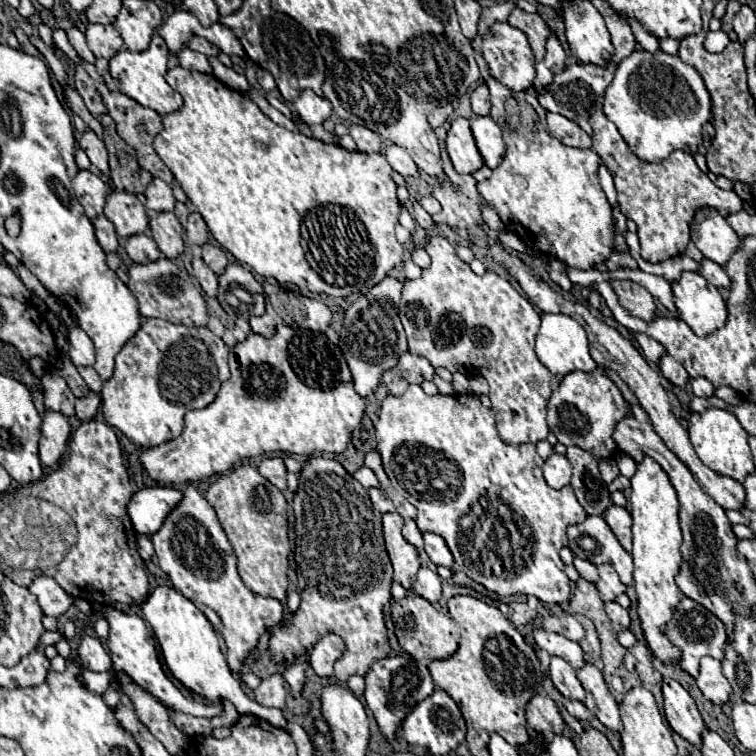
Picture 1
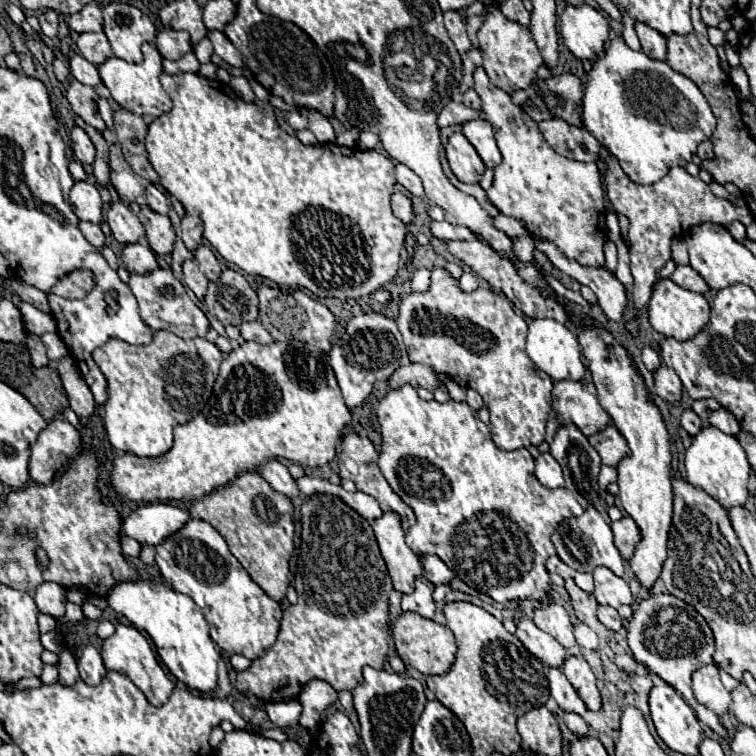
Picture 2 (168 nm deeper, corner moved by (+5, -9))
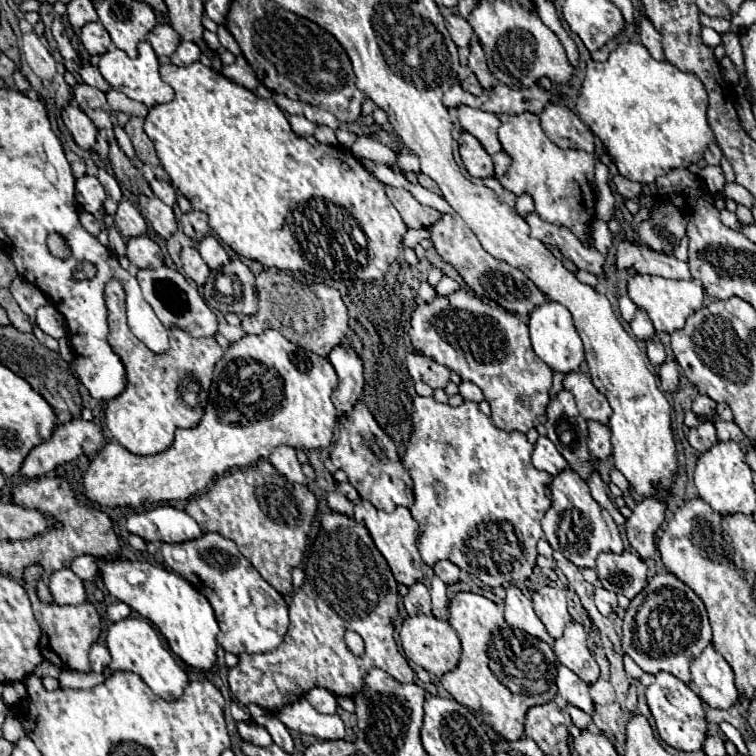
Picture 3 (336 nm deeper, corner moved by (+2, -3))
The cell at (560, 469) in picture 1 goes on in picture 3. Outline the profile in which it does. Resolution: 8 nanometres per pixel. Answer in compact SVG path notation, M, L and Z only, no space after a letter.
M539 436L535 442L535 450L533 450L533 466L553 476L565 470L565 466L569 464L565 462L561 452L555 448L555 444L547 436Z

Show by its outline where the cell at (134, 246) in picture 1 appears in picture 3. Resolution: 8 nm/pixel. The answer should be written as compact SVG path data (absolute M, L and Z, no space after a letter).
M137 236L127 242L127 258L137 268L159 268L163 266L161 248L149 236Z

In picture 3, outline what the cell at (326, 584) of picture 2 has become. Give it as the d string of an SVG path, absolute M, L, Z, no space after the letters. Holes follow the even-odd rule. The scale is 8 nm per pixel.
M327 512L321 518L321 530L313 542L311 554L307 558L307 578L305 584L293 594L289 606L289 630L275 652L265 654L241 654L239 662L229 670L229 688L239 704L249 706L257 704L263 710L275 714L283 706L297 702L311 688L325 688L335 696L355 696L363 688L363 680L371 668L381 668L391 674L399 682L415 682L415 672L407 664L405 656L397 650L393 638L393 616L397 616L397 582L375 548L367 528L363 524L355 524L353 518L347 518L339 512ZM345 632L357 632L365 642L365 652L361 656L351 654L345 644Z

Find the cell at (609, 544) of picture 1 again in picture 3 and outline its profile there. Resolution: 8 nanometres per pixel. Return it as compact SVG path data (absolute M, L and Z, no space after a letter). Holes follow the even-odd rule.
M565 468L557 476L553 476L551 508L547 510L541 524L543 524L545 540L551 544L551 548L561 552L577 568L595 568L595 558L601 550L609 550L617 554L621 554L623 550L621 532L613 522L611 514L593 500L587 482L571 468ZM559 528L563 530L559 532Z

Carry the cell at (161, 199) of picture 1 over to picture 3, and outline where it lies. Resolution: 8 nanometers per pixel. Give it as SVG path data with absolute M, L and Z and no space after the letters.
M153 180L153 182L151 182L151 188L153 188L153 192L157 194L157 198L161 198L167 206L173 206L173 204L175 204L177 192L175 192L175 186L173 186L171 182Z

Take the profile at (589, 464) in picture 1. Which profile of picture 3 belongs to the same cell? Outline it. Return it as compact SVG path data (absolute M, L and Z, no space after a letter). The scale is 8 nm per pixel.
M561 390L547 404L547 436L569 462L571 470L577 470L585 480L595 470L595 462L587 450L587 422L575 406L575 398L569 390Z

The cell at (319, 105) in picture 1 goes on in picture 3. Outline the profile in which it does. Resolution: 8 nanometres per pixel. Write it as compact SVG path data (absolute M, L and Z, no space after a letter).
M289 116L289 124L291 124L291 130L297 134L297 136L301 136L301 138L309 138L309 136L313 136L313 132L315 132L315 124L313 122L309 122L305 116Z

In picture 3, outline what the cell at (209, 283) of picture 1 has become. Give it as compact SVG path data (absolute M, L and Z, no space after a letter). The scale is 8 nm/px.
M183 248L181 250L181 262L183 262L183 270L185 274L197 284L203 286L205 280L209 278L209 266L203 262L201 254L197 248Z

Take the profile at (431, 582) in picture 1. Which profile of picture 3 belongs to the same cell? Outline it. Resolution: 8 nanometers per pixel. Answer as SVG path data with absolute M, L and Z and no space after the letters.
M421 582L413 584L409 588L409 594L405 596L405 608L409 612L409 616L415 614L431 614L431 594L429 588Z

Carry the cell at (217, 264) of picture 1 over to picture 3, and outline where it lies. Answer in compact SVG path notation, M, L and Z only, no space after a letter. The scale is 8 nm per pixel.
M205 236L201 242L199 242L199 252L201 252L201 258L205 260L205 264L211 268L211 270L219 270L223 268L225 264L229 264L229 254L225 252L225 248L221 246L221 242L215 238L215 236Z

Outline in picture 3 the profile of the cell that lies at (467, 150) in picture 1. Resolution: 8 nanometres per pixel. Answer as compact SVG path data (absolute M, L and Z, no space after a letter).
M463 132L459 138L459 152L461 152L461 160L467 168L467 172L475 178L489 178L493 176L493 160L491 156L485 152L485 148L481 146L481 142L471 136L469 132Z

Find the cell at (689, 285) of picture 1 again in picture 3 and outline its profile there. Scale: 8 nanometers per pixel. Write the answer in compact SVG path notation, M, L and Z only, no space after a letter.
M633 274L627 282L627 294L637 304L637 308L645 310L651 318L657 332L671 334L673 330L679 330L687 316L691 316L695 310L703 306L703 286L693 280L669 280L661 276L649 276L649 274Z

